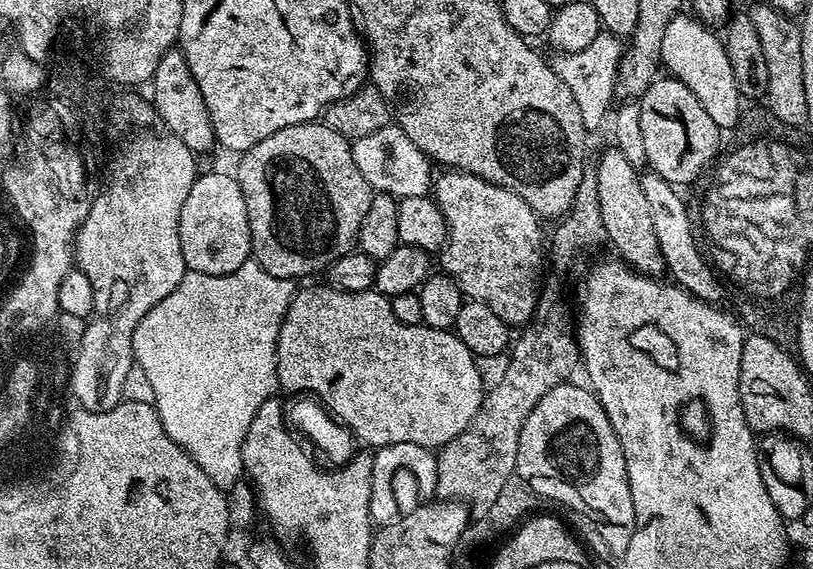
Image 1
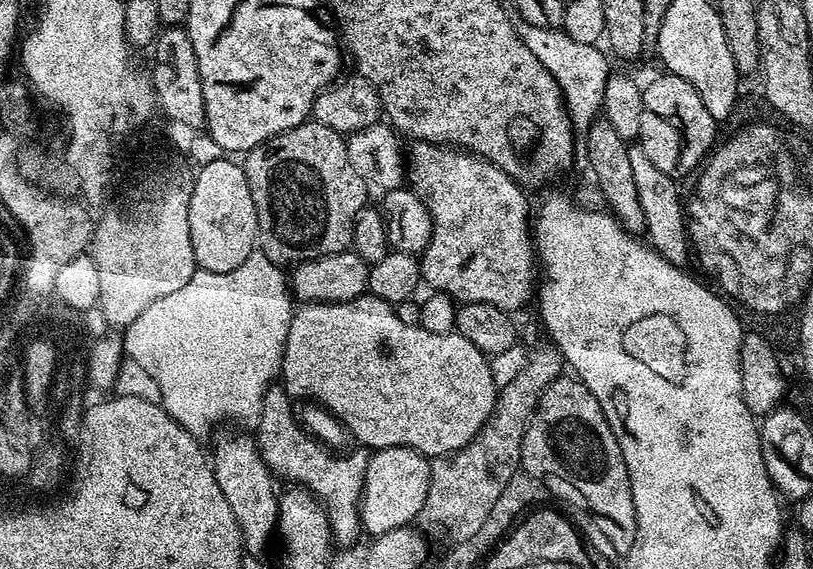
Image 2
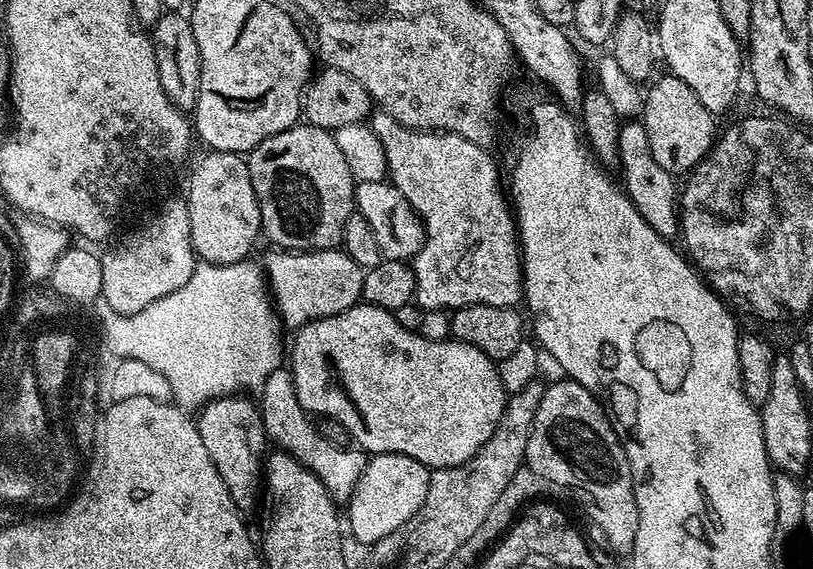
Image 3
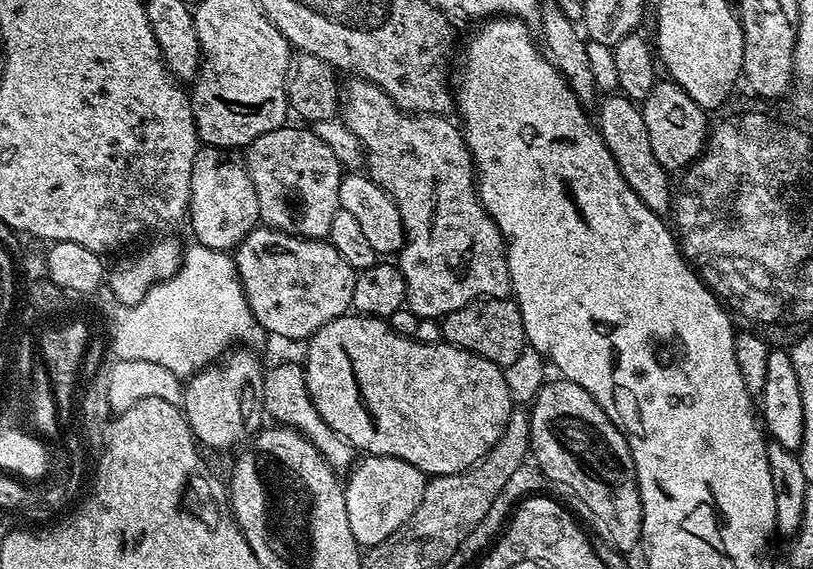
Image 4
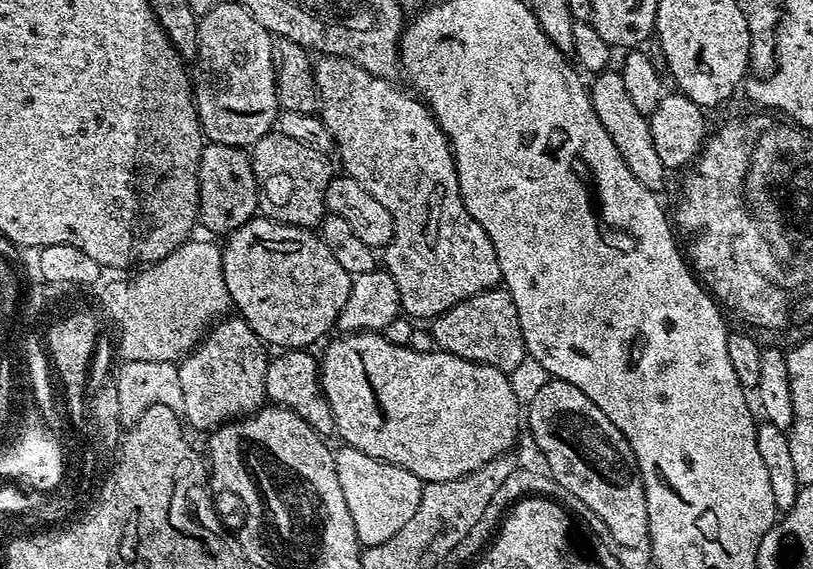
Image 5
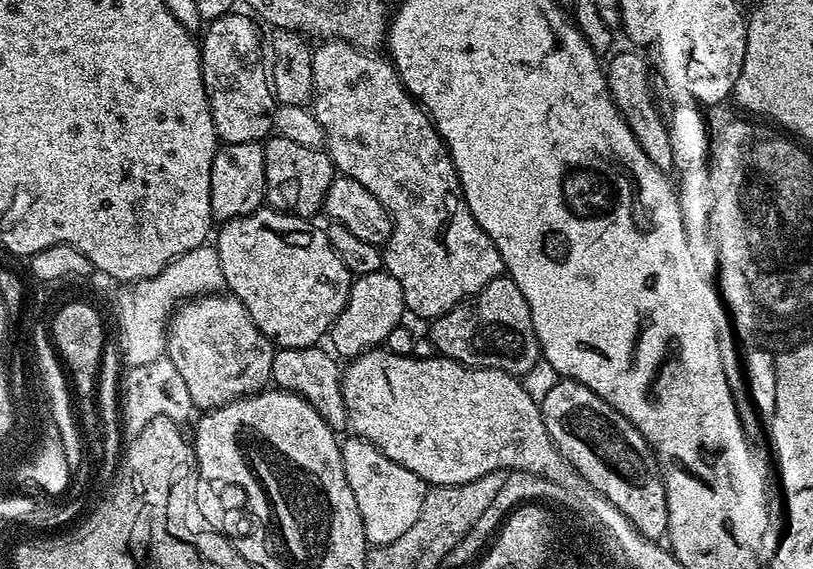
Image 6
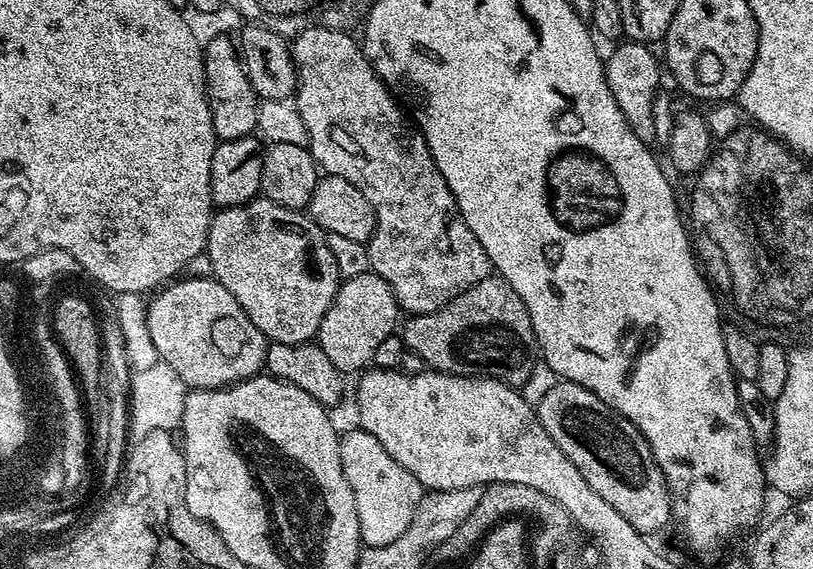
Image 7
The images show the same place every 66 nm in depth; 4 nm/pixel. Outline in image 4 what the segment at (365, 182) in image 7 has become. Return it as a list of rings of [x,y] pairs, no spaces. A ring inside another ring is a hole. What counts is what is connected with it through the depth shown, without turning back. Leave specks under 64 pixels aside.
[[[359,78],[349,79],[349,84],[345,83],[342,88],[342,119],[346,127],[348,127],[356,137],[360,139],[360,146],[364,149],[364,154],[366,157],[366,172],[367,175],[371,176],[372,180],[378,185],[382,186],[382,190],[386,190],[386,194],[390,194],[390,198],[398,206],[398,214],[402,214],[402,222],[404,223],[404,247],[400,249],[398,253],[398,267],[402,275],[404,275],[404,281],[406,282],[406,307],[413,312],[414,315],[421,318],[443,318],[448,315],[448,313],[458,310],[462,306],[466,306],[470,302],[475,300],[503,300],[512,291],[512,279],[510,278],[510,270],[508,269],[508,250],[504,247],[504,239],[502,234],[498,230],[498,226],[490,218],[490,214],[485,210],[485,208],[480,205],[480,197],[476,194],[476,173],[474,171],[474,165],[472,162],[472,151],[468,149],[468,144],[464,140],[464,133],[459,127],[456,128],[454,125],[448,121],[449,117],[444,114],[413,114],[410,112],[402,111],[394,101],[388,97],[384,91],[378,86],[371,84],[369,80],[361,80]]]

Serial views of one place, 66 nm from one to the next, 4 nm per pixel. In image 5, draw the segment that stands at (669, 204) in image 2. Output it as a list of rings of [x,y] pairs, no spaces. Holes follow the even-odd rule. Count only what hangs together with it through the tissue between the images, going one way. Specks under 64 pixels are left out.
[[[605,70],[595,77],[596,80],[590,84],[590,95],[592,105],[598,114],[598,122],[606,126],[606,134],[614,138],[614,146],[618,146],[618,154],[622,154],[622,162],[630,166],[630,174],[642,182],[652,192],[659,193],[664,184],[666,169],[662,158],[658,158],[658,150],[654,150],[654,138],[650,134],[648,125],[649,117],[643,116],[630,102],[630,94],[626,94],[626,86],[622,86],[622,78],[619,71]]]

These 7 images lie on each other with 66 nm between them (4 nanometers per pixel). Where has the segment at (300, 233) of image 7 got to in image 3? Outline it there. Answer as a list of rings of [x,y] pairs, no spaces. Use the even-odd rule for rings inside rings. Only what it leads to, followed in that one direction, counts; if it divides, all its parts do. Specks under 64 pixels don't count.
[[[339,247],[318,250],[317,252],[272,250],[272,253],[265,260],[262,260],[262,267],[271,299],[274,301],[274,307],[285,329],[295,330],[312,320],[317,320],[323,316],[333,316],[342,310],[352,308],[361,303],[364,294],[362,282],[364,281],[365,269],[360,268],[358,262],[354,262],[354,258],[347,256]]]

